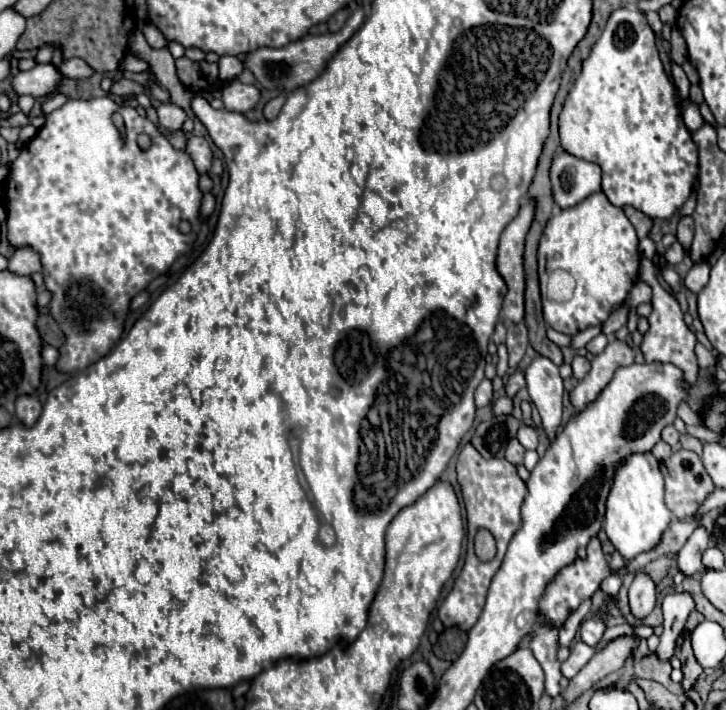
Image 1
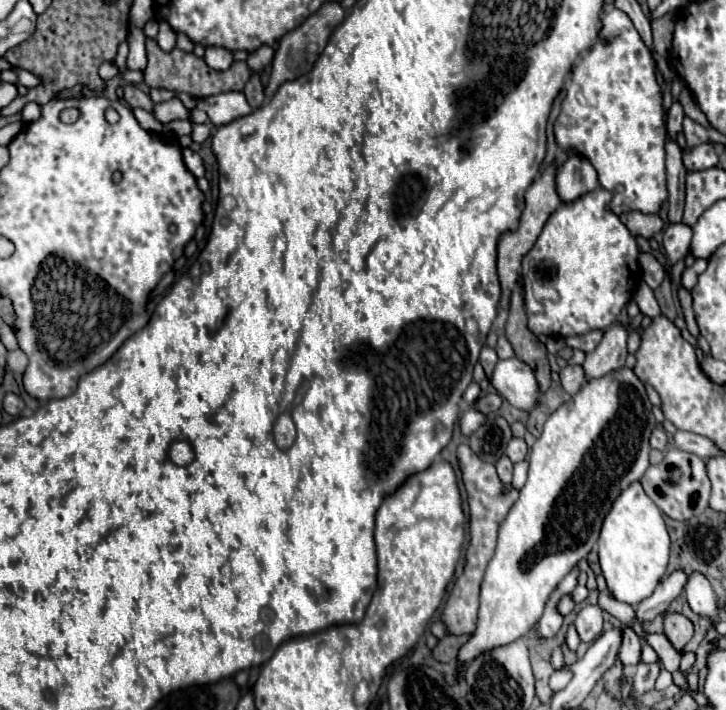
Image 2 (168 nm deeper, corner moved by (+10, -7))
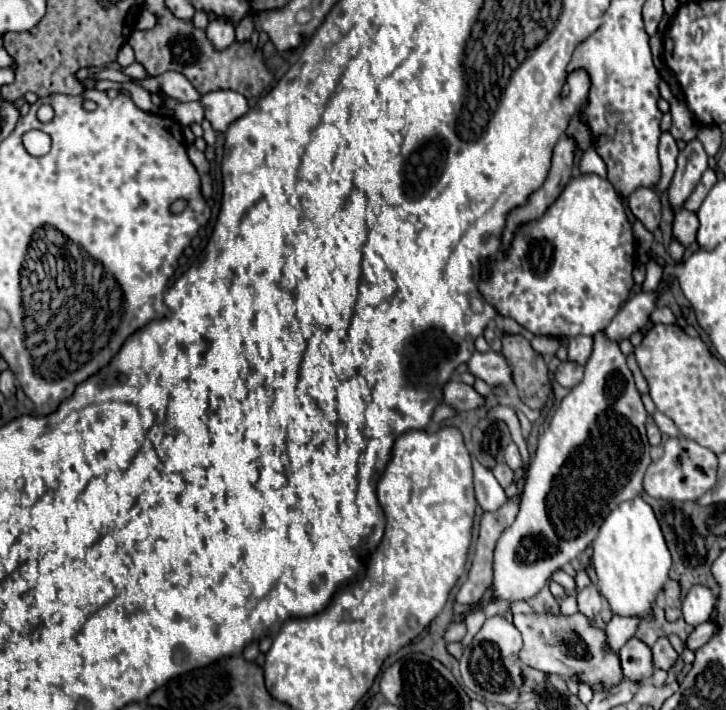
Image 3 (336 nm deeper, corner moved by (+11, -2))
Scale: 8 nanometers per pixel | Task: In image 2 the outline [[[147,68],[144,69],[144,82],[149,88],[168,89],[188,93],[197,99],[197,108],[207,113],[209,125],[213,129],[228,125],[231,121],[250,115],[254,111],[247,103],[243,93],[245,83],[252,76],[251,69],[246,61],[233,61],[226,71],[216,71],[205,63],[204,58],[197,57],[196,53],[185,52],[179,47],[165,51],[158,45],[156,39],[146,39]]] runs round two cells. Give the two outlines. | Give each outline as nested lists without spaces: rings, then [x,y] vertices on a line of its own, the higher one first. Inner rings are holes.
[[[146,39],[147,68],[144,69],[144,82],[149,88],[168,89],[168,91],[180,91],[188,93],[195,99],[202,99],[228,91],[243,92],[245,83],[252,76],[251,69],[246,61],[233,61],[226,71],[216,71],[205,63],[204,58],[197,57],[196,53],[185,52],[179,47],[165,51],[158,45],[156,39]]]
[[[228,91],[197,99],[197,108],[207,113],[213,129],[228,125],[231,121],[250,115],[254,111],[243,92]]]

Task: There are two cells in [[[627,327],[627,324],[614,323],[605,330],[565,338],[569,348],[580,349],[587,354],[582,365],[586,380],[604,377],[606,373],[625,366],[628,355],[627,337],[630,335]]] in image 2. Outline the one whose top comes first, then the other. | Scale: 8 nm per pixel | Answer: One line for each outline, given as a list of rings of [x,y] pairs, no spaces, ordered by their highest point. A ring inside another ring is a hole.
[[[614,323],[603,330],[601,341],[596,349],[588,353],[583,367],[586,380],[604,377],[606,373],[617,371],[625,366],[628,355],[627,337],[630,335],[627,324]]]
[[[594,330],[585,333],[585,335],[577,335],[565,338],[566,345],[572,349],[580,349],[583,353],[590,353],[596,349],[598,342],[601,341],[603,330]]]

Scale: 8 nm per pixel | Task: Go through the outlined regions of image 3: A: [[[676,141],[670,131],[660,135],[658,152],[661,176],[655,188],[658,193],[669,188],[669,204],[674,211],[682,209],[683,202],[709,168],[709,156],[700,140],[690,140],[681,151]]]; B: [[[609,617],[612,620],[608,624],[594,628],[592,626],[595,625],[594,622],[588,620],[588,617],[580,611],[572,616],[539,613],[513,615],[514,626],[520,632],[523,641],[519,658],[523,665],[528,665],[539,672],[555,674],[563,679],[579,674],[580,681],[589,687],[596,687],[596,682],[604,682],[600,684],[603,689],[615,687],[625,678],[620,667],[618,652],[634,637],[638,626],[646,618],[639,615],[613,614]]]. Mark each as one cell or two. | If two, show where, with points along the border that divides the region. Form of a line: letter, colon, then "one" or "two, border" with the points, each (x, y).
A: two, border (679, 151), (675, 169), (669, 187)
B: two, border (602, 626), (601, 628), (605, 634), (604, 650), (617, 653)

